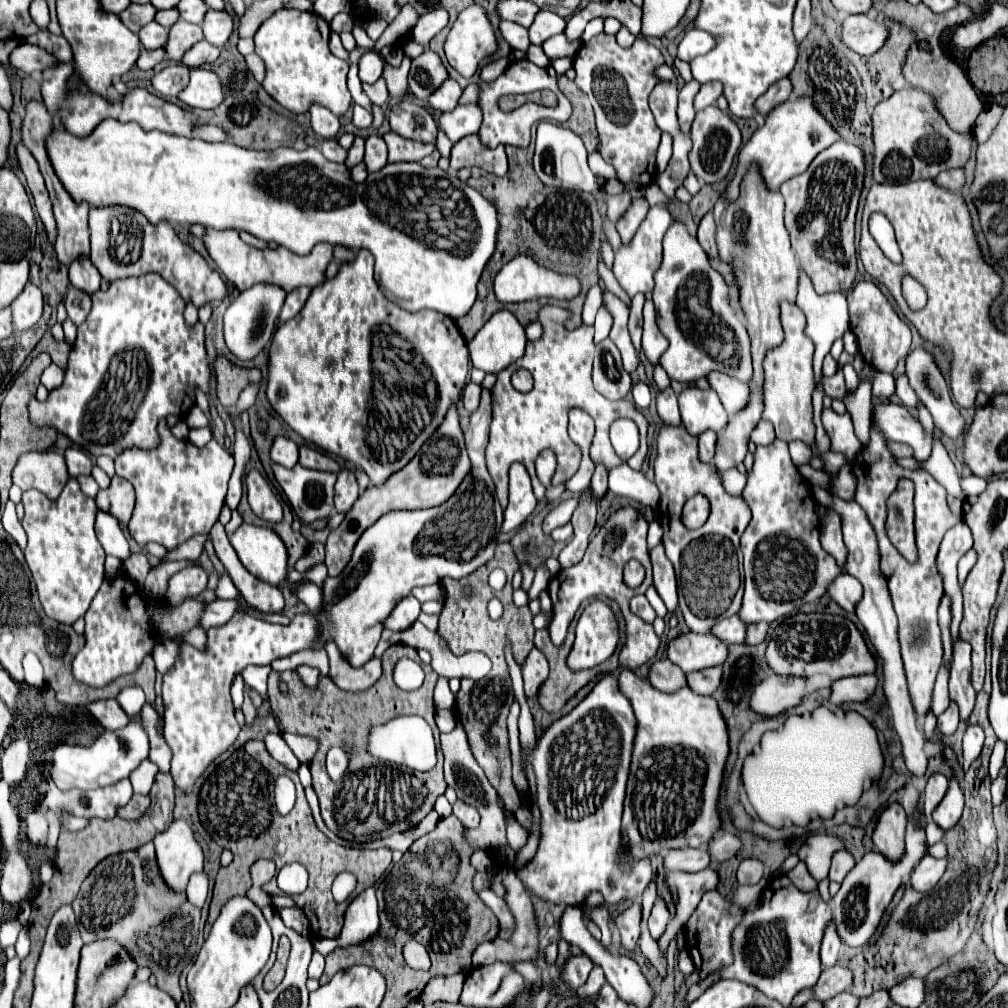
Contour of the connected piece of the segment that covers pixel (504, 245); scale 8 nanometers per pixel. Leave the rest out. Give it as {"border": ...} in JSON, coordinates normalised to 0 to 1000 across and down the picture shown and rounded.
{"border":[[[502,146],[506,168],[502,176],[490,176],[490,174],[478,174],[476,168],[466,168],[466,178],[462,180],[466,186],[470,186],[480,197],[484,197],[492,209],[494,209],[494,237],[492,237],[492,249],[486,255],[484,263],[478,269],[476,281],[474,281],[474,299],[472,305],[460,314],[454,316],[456,330],[462,338],[466,338],[472,328],[486,316],[486,313],[492,307],[504,307],[512,313],[512,316],[518,322],[524,322],[526,318],[532,318],[532,311],[536,303],[548,301],[548,299],[520,299],[520,301],[506,301],[500,303],[490,297],[490,275],[492,271],[512,253],[528,253],[528,257],[548,269],[569,273],[575,277],[575,293],[565,299],[556,299],[558,305],[567,309],[567,316],[563,316],[562,324],[571,326],[577,322],[577,303],[581,297],[581,291],[587,283],[591,283],[591,223],[593,223],[593,207],[591,199],[587,199],[587,193],[571,191],[571,189],[556,189],[548,186],[540,186],[536,178],[532,178],[532,172],[528,170],[528,156],[512,156],[512,146]]]}

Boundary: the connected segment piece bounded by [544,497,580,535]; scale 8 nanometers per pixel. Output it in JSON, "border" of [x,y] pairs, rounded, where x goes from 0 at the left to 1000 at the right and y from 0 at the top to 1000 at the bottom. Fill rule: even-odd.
{"border":[[[565,493],[565,495],[560,495],[554,503],[550,503],[542,511],[542,515],[540,515],[540,529],[546,531],[548,525],[563,519],[565,513],[567,513],[567,509],[569,509],[569,505],[573,503],[573,499],[575,499],[575,493]]]}

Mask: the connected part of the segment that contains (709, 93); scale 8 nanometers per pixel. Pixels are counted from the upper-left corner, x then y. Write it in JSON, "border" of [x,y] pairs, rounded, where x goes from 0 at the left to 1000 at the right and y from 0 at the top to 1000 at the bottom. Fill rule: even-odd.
{"border":[[[698,82],[694,86],[694,90],[690,92],[688,96],[688,108],[694,110],[694,108],[700,108],[702,104],[708,104],[708,100],[716,94],[714,90],[714,82]]]}

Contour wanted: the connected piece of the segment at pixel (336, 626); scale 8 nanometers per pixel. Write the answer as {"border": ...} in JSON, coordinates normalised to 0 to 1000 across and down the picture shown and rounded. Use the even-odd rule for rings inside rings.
{"border":[[[480,386],[476,404],[468,410],[466,420],[460,426],[462,447],[468,459],[468,467],[462,471],[464,483],[460,489],[452,487],[442,499],[429,505],[389,507],[359,529],[341,570],[323,572],[319,580],[319,606],[313,610],[317,624],[313,642],[321,642],[325,636],[331,636],[339,652],[349,658],[349,662],[359,662],[369,654],[381,624],[381,614],[401,592],[407,590],[411,582],[429,580],[440,572],[458,574],[488,555],[492,545],[490,521],[494,533],[498,523],[498,503],[492,495],[490,477],[480,455],[484,424],[486,388]],[[458,491],[460,495],[464,493],[462,501],[456,495]]]}

